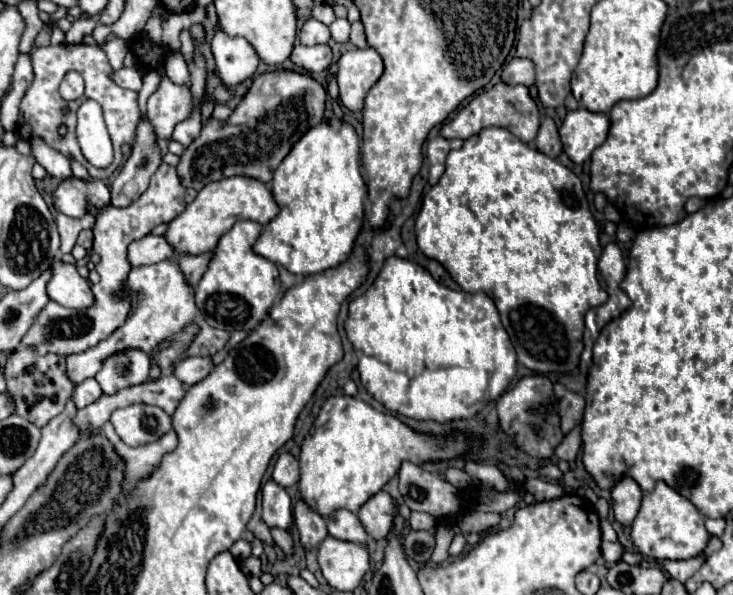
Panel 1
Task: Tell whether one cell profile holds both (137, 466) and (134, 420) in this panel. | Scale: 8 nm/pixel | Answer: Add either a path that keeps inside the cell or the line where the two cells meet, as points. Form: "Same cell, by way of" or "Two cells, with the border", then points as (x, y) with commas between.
Two cells, with the border (112, 424), (120, 440), (132, 448), (156, 443), (162, 436), (168, 435), (168, 432), (173, 431)

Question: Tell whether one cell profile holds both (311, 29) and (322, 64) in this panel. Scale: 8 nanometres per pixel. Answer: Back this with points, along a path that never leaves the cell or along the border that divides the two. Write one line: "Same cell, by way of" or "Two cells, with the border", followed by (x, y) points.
Two cells, with the border (296, 42), (302, 43), (304, 46), (317, 46), (320, 44), (328, 43)

